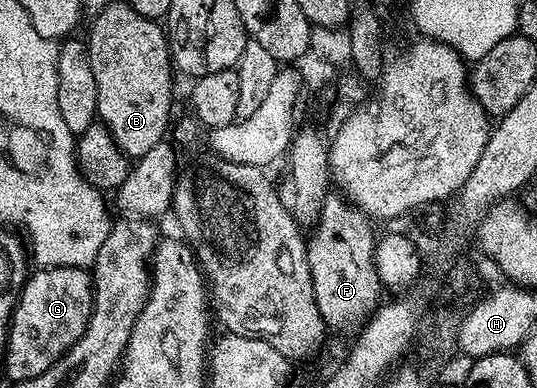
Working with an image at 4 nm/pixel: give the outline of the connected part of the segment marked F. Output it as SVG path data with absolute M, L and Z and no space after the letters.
M330 196L325 199L312 227L313 235L308 235L315 304L319 304L319 312L330 331L349 330L352 326L357 328L367 323L382 301L383 287L373 262L375 233L372 225L369 215L352 202L341 196Z

